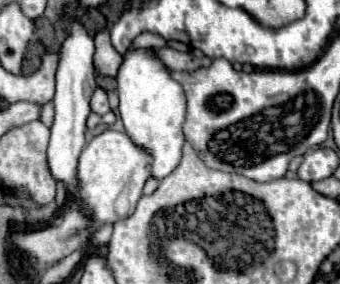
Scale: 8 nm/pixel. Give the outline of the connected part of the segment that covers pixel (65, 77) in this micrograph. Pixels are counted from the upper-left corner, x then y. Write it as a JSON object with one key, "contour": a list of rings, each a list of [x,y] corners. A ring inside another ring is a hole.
{"contour":[[[73,17],[69,23],[69,35],[65,37],[59,49],[59,65],[55,75],[55,121],[51,125],[51,141],[47,147],[47,161],[51,175],[65,185],[67,191],[75,193],[79,187],[77,179],[77,161],[85,147],[85,121],[91,113],[89,99],[97,89],[95,69],[93,69],[93,37],[87,33],[83,23]]]}

